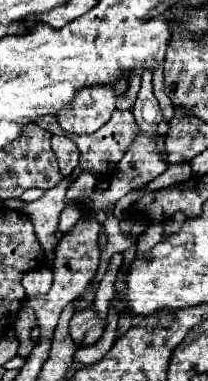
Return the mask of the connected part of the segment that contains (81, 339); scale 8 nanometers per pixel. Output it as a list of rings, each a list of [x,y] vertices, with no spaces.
[[[85,309],[85,311],[77,311],[69,323],[69,331],[71,331],[71,339],[75,341],[77,347],[89,347],[95,345],[99,341],[99,337],[103,335],[103,325],[95,315],[95,309]]]

